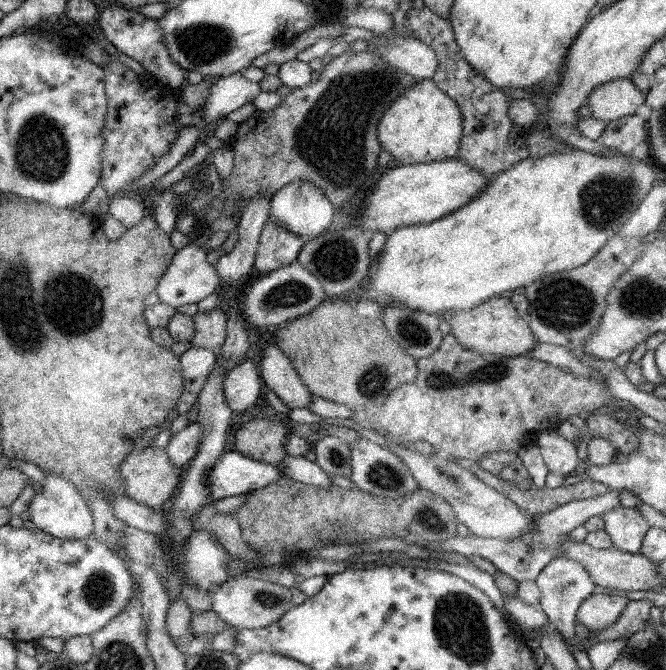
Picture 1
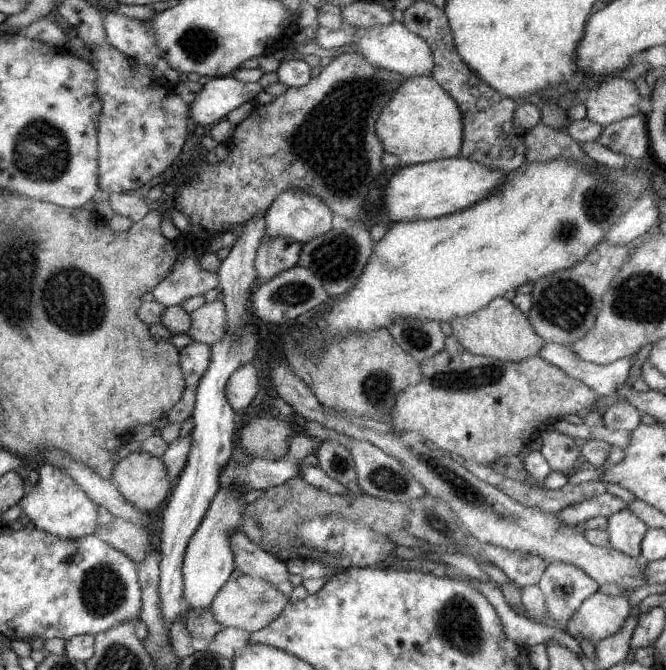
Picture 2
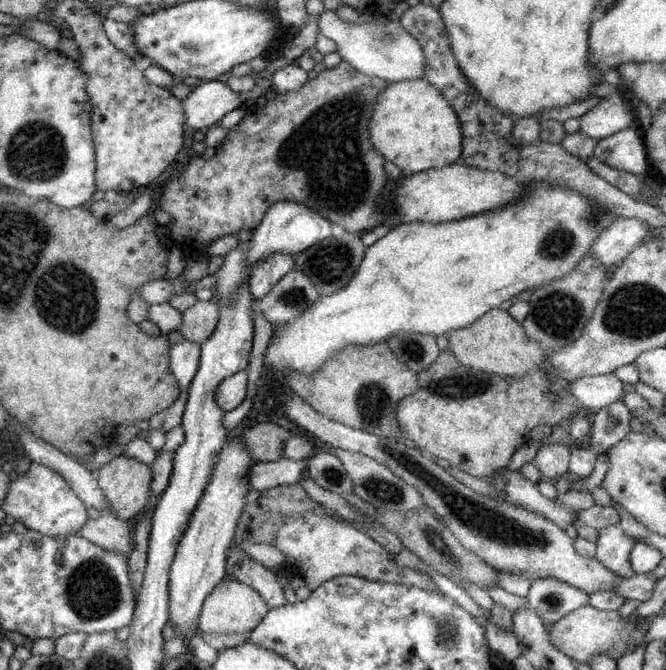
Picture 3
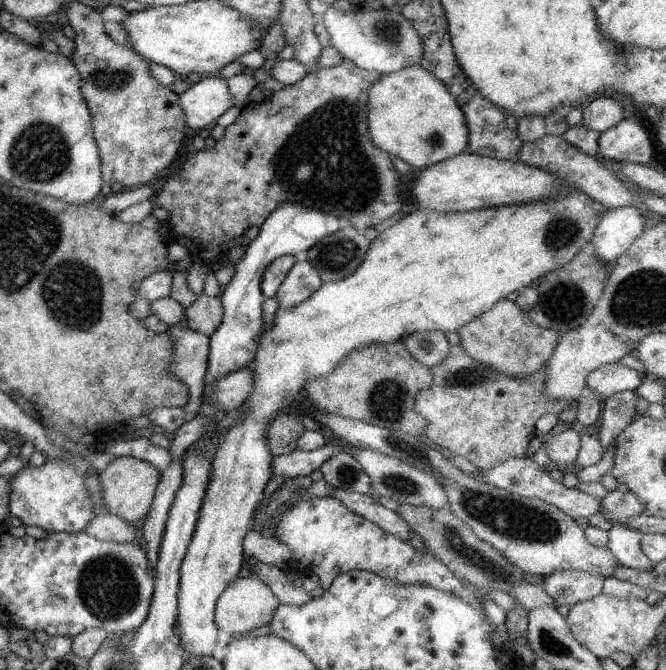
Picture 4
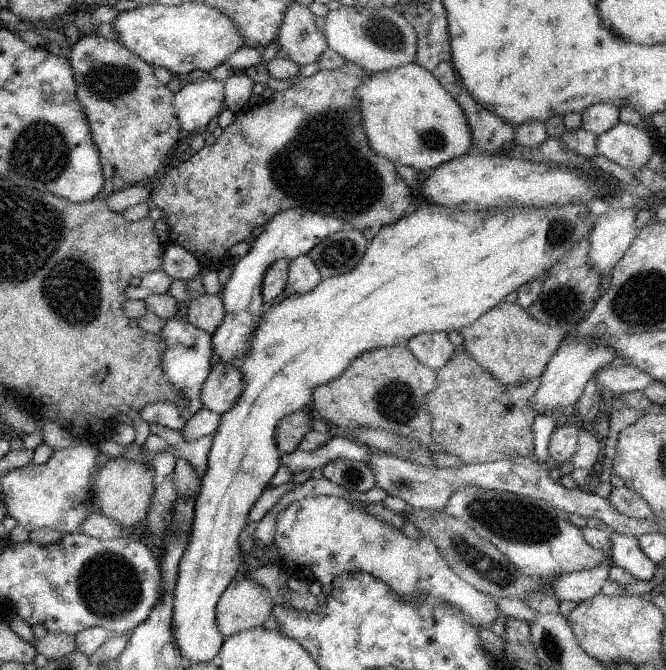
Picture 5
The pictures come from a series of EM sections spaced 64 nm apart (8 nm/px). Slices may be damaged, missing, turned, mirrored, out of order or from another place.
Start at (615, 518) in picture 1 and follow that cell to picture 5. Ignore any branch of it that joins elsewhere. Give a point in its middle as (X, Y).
(625, 554)

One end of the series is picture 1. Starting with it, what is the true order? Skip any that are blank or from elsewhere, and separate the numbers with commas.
1, 2, 3, 4, 5

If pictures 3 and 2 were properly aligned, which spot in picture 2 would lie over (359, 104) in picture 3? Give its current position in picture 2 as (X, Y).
(362, 98)

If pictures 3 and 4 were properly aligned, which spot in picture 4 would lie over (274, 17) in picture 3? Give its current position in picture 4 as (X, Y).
(275, 12)

